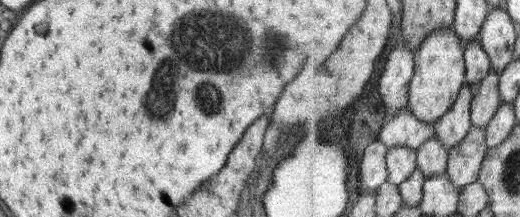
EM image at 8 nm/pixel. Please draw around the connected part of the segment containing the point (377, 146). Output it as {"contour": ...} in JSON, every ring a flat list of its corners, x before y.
{"contour":[[381,139,369,145,369,150,361,162,362,184,365,191,378,195,379,189,389,181,389,152,391,147]]}

